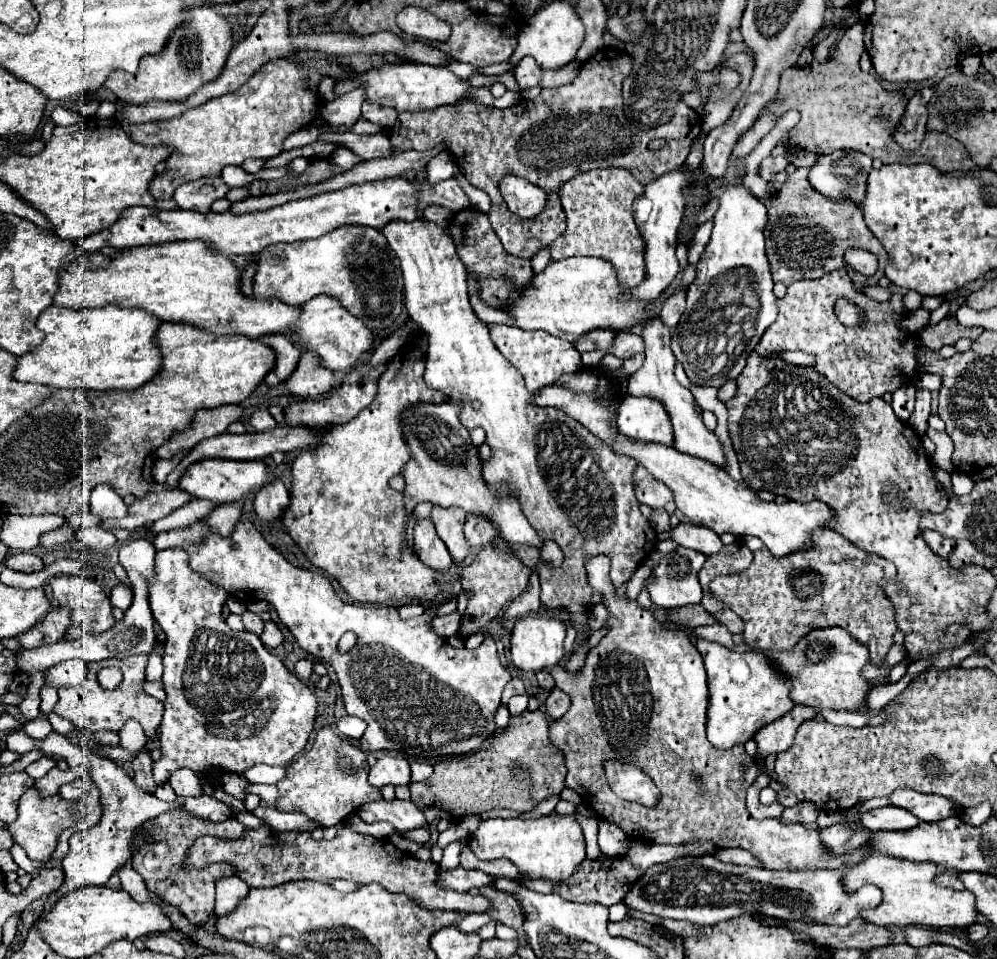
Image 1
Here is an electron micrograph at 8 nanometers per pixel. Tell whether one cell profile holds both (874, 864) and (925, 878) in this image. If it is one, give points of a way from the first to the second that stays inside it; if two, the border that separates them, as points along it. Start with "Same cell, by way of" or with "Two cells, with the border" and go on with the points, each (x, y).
Same cell, by way of (897, 877)

